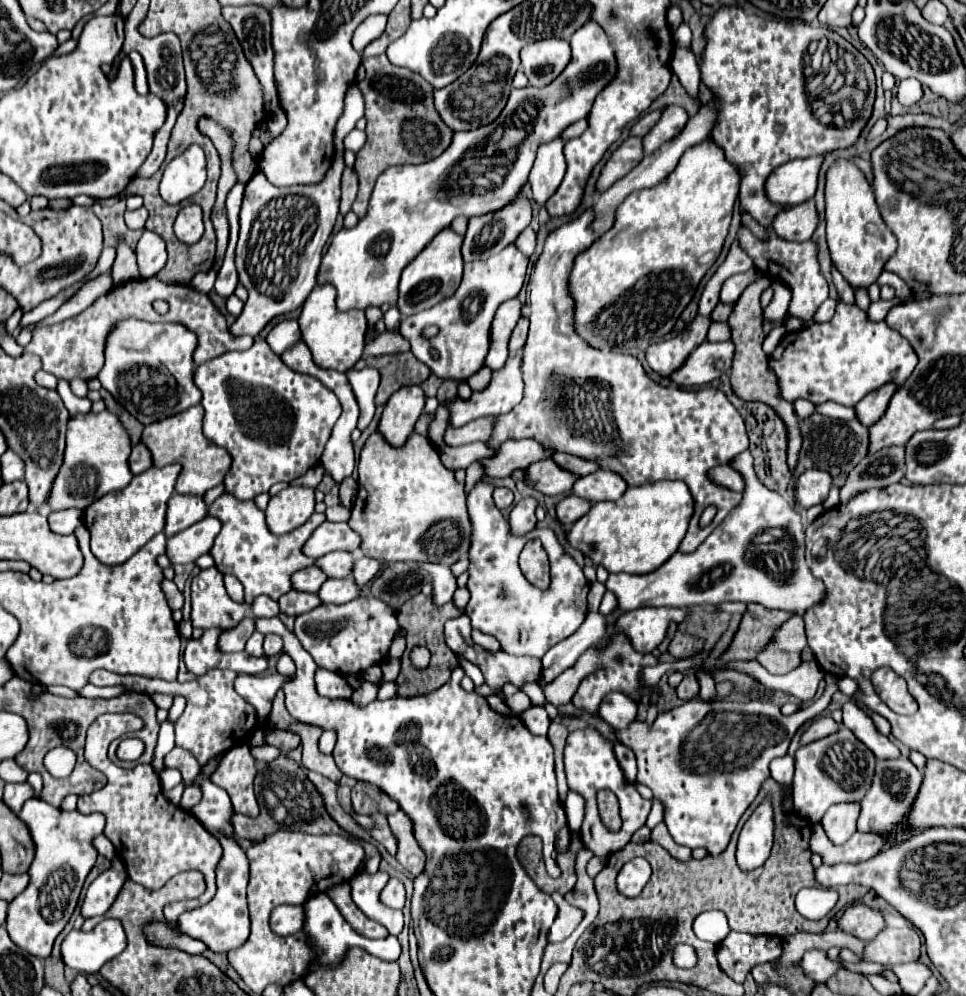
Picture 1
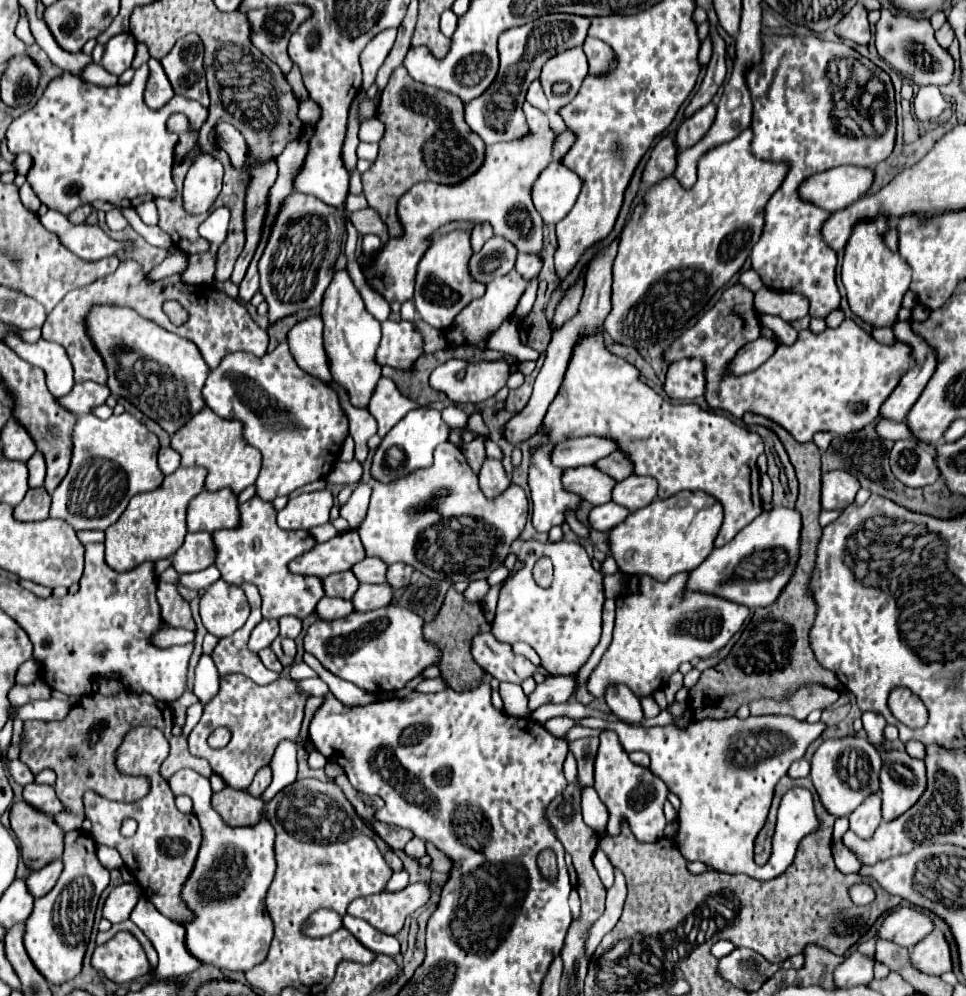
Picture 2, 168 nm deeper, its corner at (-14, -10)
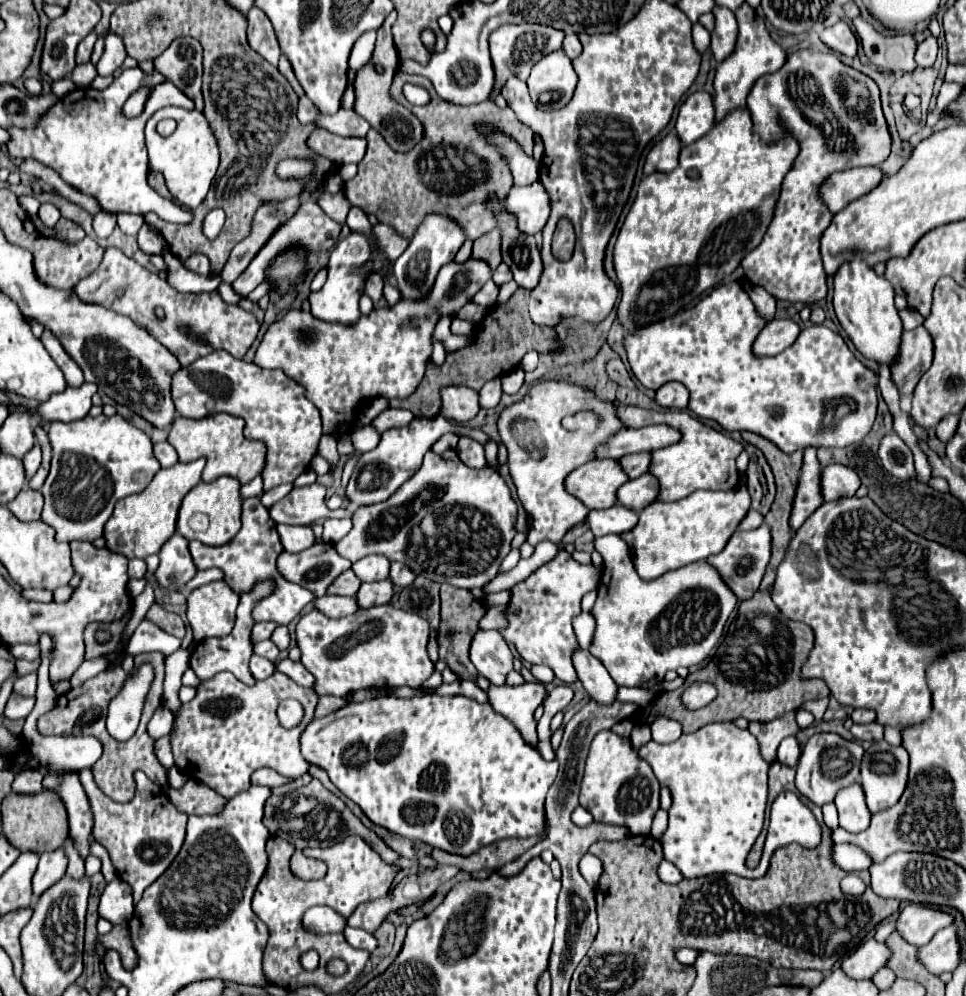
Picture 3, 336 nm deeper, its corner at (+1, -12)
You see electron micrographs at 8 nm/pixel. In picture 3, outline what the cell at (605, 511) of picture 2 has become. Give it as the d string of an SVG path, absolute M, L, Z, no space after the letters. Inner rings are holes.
M617 503L613 507L609 507L609 509L591 511L587 521L591 525L593 535L601 537L601 535L609 535L611 531L621 531L621 533L631 531L637 525L639 515L635 511L623 507L621 503ZM599 531L603 531L603 533L599 533Z

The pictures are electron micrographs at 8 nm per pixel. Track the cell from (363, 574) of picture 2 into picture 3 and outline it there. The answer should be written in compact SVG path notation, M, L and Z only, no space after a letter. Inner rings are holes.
M369 555L357 563L353 563L353 571L357 573L357 577L361 581L381 581L381 579L387 579L389 577L389 559L383 557L383 555Z

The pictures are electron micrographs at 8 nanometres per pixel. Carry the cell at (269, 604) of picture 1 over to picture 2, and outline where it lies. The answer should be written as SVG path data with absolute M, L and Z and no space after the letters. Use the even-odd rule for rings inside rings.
M280 617L280 637L296 639L302 631L302 621L296 617Z

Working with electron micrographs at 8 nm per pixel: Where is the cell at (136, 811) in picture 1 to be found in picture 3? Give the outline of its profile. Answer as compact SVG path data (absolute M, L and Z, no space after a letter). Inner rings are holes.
M91 769L81 771L81 783L85 783L85 793L89 795L89 803L95 815L93 837L99 845L107 849L117 875L131 885L133 899L137 903L145 887L149 887L179 853L185 839L187 813L177 811L175 805L169 801L167 793L143 771L135 771L133 777L137 785L133 801L117 803L97 787Z

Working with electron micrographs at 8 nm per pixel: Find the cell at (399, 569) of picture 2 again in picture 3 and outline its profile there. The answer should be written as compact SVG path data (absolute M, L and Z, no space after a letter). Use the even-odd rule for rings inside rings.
M391 563L391 581L397 587L407 587L415 581L415 573L409 567L405 567L403 563Z

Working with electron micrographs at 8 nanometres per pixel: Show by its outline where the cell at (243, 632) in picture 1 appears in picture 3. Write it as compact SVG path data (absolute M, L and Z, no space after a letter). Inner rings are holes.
M265 621L255 623L255 627L253 627L253 643L269 639L271 633L275 631L275 627L277 627L277 623L273 623L273 621L269 621L269 623L265 623Z

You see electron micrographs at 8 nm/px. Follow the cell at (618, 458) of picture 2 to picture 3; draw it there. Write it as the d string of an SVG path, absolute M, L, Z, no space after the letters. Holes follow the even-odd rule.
M637 453L637 455L621 457L621 465L625 467L625 473L629 475L629 479L637 479L643 473L647 473L649 471L649 463L651 463L651 455L649 453Z

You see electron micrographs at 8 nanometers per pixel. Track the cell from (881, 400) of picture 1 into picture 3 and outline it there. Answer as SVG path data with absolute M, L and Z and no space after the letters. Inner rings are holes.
M917 327L913 331L905 331L901 337L901 353L899 361L891 367L893 383L899 391L913 393L915 385L923 377L923 373L931 367L933 359L933 339L925 327Z

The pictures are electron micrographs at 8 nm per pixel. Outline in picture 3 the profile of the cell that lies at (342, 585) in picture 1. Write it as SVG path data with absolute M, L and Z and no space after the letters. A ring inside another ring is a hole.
M391 579L385 581L377 581L377 583L363 583L361 591L357 593L357 601L363 609L367 607L375 607L375 605L385 605L391 601L395 585Z

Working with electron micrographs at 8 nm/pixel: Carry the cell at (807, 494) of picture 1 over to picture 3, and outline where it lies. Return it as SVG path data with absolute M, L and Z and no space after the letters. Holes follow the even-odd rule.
M837 463L827 465L823 469L821 489L823 489L825 501L833 501L833 499L841 499L841 497L853 497L859 487L861 487L861 479L853 469L845 467L845 465L837 465Z

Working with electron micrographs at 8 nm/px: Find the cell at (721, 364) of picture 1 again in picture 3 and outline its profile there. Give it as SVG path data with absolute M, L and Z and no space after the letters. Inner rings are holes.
M773 319L753 343L755 355L777 355L791 347L801 333L801 327L793 319Z

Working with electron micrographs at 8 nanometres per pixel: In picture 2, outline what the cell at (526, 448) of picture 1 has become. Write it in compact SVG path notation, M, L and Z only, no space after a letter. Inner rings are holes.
M590 435L590 437L578 437L556 443L550 453L550 461L560 469L570 469L580 465L592 465L600 457L606 457L614 451L616 451L614 441Z

